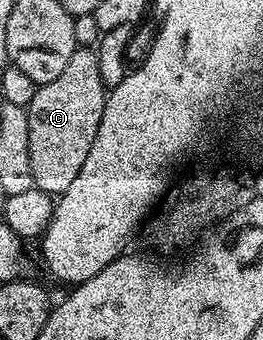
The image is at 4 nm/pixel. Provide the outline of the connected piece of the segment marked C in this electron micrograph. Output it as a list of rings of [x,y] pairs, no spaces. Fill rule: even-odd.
[[[76,48],[69,56],[61,76],[49,80],[49,84],[34,87],[31,103],[26,103],[29,132],[29,160],[32,180],[38,189],[58,196],[73,184],[89,148],[93,148],[93,136],[101,124],[108,91],[101,80],[101,64],[98,53],[91,48]]]

